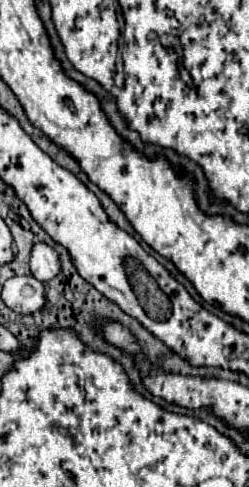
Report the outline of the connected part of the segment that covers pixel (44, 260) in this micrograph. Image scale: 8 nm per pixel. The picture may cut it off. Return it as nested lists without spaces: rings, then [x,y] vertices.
[[[36,243],[32,249],[30,267],[34,273],[60,273],[60,259],[46,243]]]

